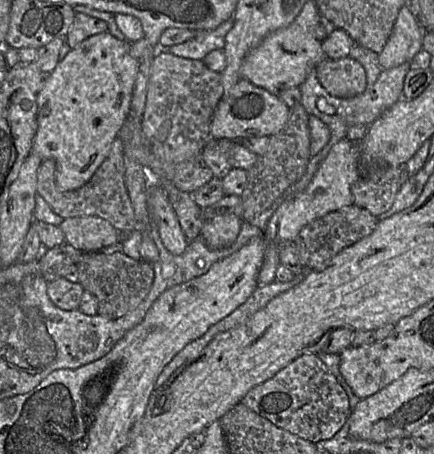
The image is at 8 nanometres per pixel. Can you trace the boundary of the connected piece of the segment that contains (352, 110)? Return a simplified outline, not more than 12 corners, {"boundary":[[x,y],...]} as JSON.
{"boundary":[[405,62],[382,70],[363,93],[340,98],[321,85],[315,67],[300,104],[309,116],[370,125],[402,98]]}

